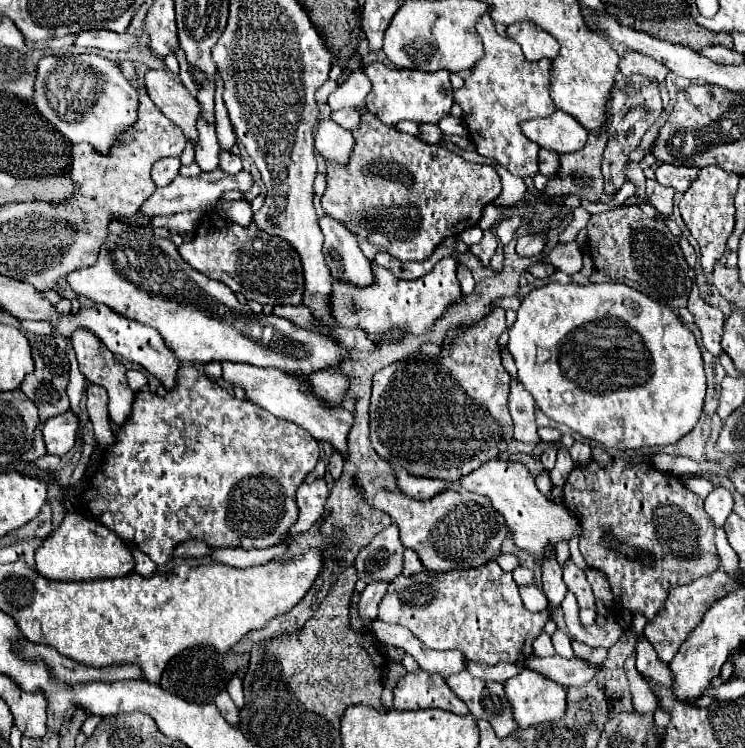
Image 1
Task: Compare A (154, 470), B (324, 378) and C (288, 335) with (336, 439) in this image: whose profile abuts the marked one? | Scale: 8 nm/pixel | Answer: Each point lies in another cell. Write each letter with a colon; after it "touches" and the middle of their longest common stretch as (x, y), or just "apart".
A: touches (282, 418)
B: touches (320, 397)
C: touches (259, 366)

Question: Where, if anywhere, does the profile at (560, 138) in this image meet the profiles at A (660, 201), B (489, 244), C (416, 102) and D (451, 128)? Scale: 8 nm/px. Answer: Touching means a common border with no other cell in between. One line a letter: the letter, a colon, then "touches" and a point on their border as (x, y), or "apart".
A: apart
B: apart
C: apart
D: apart

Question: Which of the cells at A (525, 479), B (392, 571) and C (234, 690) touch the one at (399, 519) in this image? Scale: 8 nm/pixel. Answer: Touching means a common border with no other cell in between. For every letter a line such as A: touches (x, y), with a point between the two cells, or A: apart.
A: touches (492, 506)
B: touches (399, 534)
C: apart

